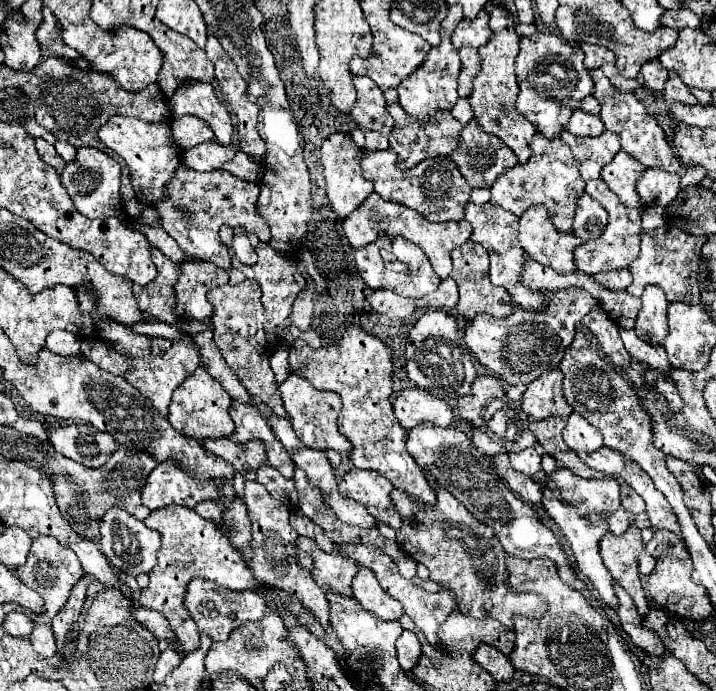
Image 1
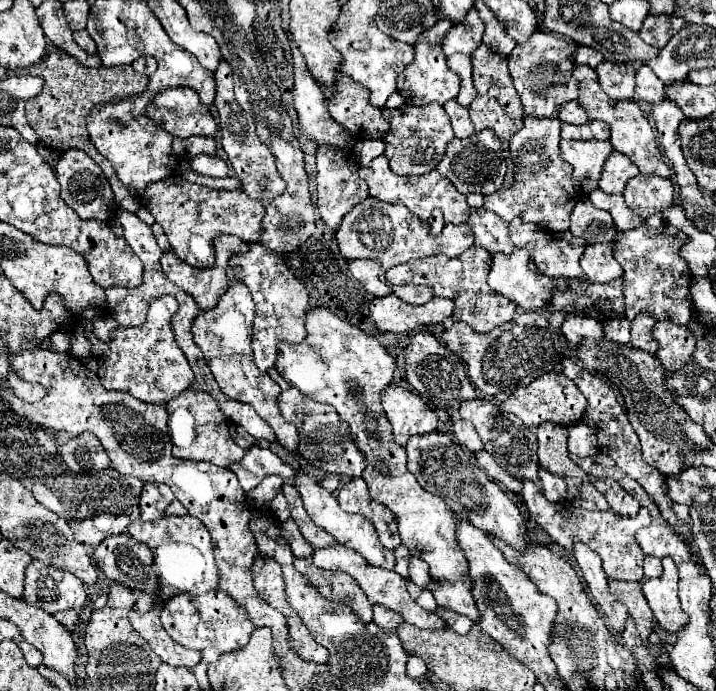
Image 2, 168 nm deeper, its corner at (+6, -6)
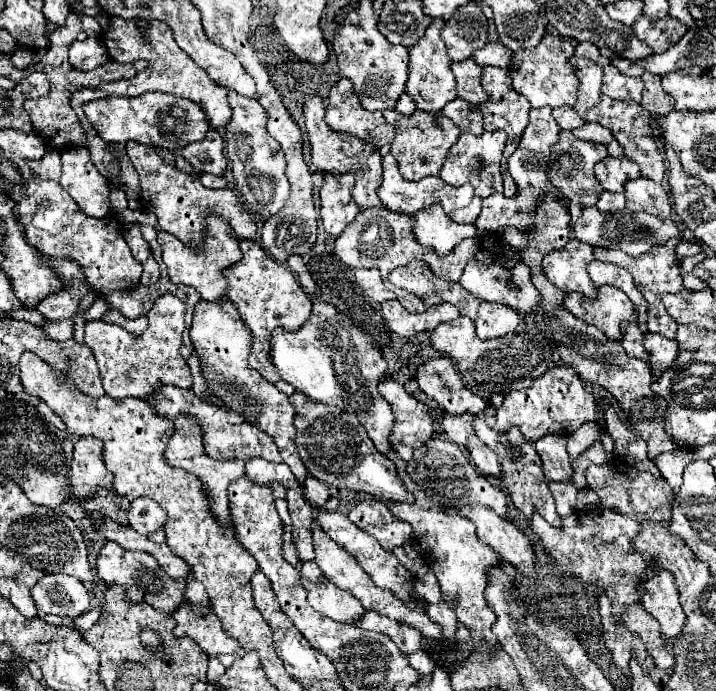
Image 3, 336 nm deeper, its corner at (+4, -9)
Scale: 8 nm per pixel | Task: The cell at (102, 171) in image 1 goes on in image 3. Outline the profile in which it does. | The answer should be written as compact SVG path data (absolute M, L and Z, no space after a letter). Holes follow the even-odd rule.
M84 146L62 152L62 188L76 200L80 210L92 218L104 218L110 212L110 186L96 170Z

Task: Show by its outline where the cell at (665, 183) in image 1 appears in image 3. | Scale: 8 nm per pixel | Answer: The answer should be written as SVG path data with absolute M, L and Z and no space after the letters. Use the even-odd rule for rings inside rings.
M636 178L624 184L626 192L626 208L634 212L648 212L658 218L670 216L670 196L662 184L656 184L648 178Z

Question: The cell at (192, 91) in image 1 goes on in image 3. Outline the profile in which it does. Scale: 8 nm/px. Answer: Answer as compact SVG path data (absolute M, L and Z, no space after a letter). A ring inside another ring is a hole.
M146 92L136 98L106 96L85 103L83 110L96 134L104 142L112 142L112 144L126 144L128 140L136 140L140 144L176 152L188 146L190 142L202 140L210 128L204 110L196 106L196 102L190 102L186 98L176 98L172 94L162 94L162 92Z

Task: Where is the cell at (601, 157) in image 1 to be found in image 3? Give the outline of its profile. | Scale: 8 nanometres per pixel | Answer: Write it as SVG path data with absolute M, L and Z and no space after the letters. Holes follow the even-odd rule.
M560 130L560 138L558 142L552 146L552 162L548 166L548 180L556 184L556 188L574 204L580 204L582 208L586 206L594 206L598 196L602 194L602 186L594 176L594 164L604 160L608 156L606 146L602 144L594 144L594 142L586 142L576 138L572 132L568 130Z

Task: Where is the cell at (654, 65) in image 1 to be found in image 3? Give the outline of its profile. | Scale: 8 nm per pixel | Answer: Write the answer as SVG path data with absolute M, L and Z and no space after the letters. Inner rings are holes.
M646 72L642 76L644 82L644 92L642 92L642 106L652 114L652 116L666 116L670 110L674 110L672 96L662 90L662 78L658 74Z

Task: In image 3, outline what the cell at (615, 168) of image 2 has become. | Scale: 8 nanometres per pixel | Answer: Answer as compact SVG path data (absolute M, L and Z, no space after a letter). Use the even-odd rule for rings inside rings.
M604 158L596 164L596 178L608 192L624 192L624 182L638 178L640 168L628 158Z

